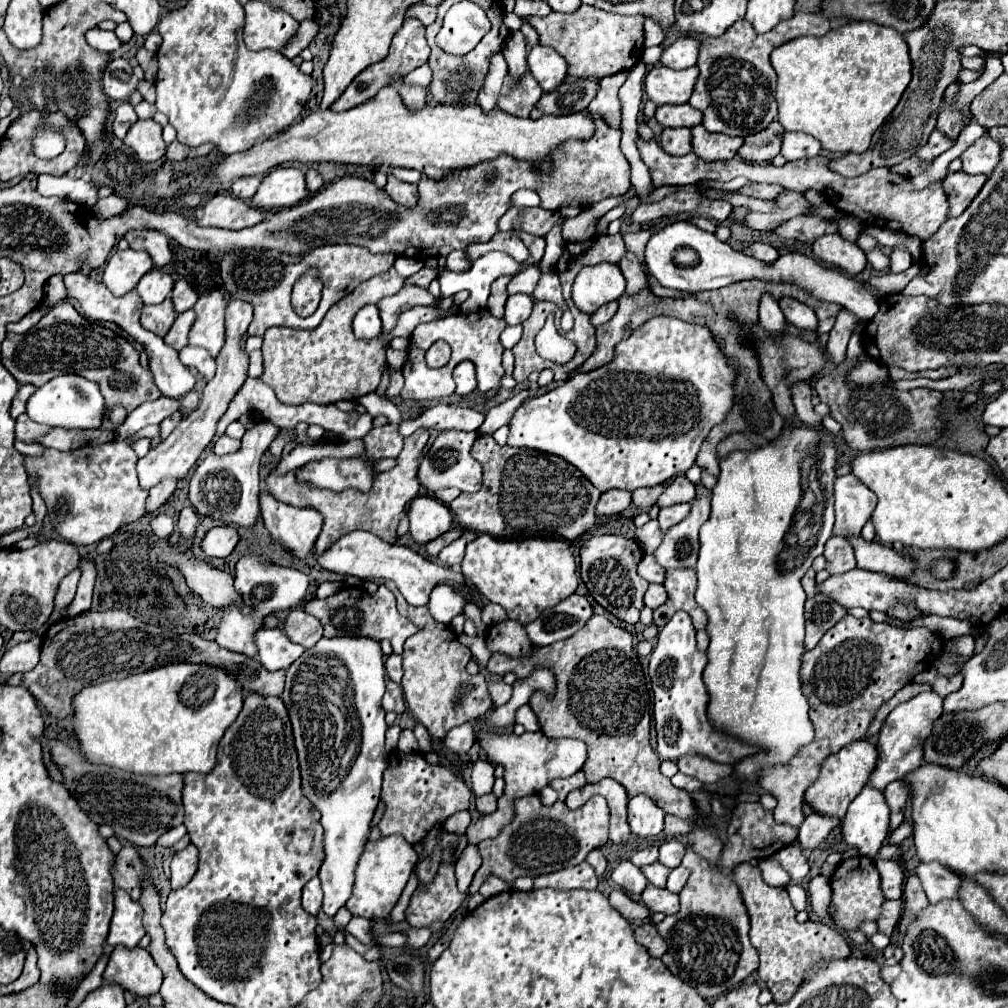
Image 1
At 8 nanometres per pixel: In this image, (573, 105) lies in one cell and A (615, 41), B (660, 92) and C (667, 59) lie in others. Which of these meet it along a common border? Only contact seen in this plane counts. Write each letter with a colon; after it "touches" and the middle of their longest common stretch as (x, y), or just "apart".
A: touches (583, 77)
B: apart
C: apart

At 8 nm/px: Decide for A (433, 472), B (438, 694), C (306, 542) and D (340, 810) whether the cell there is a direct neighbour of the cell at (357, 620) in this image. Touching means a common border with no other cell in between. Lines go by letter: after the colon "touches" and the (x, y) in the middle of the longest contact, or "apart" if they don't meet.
A: apart
B: touches (401, 614)
C: apart
D: touches (352, 636)

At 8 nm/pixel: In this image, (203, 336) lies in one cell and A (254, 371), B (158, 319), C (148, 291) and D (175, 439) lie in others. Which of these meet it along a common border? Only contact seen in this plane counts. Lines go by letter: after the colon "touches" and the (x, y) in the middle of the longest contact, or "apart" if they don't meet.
A: apart
B: apart
C: apart
D: touches (225, 327)

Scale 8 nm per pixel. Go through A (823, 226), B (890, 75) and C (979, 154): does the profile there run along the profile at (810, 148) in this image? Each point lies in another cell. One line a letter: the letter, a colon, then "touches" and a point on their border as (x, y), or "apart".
A: apart
B: touches (807, 134)
C: apart

